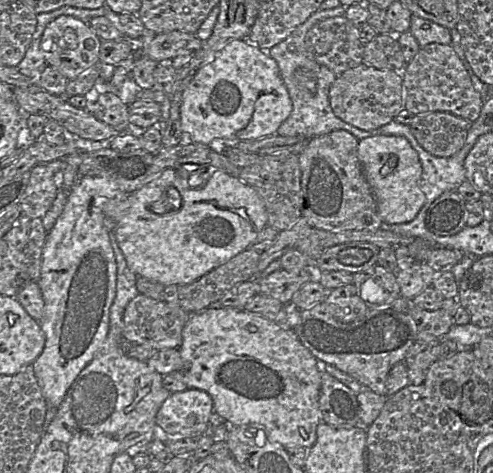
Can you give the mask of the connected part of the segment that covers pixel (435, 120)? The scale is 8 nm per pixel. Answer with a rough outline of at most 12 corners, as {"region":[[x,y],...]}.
{"region":[[447,112],[413,116],[409,128],[429,154],[448,158],[471,124]]}

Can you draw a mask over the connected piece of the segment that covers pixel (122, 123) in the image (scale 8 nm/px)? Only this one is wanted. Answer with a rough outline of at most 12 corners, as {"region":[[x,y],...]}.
{"region":[[106,92],[95,104],[96,118],[128,132],[129,106]]}

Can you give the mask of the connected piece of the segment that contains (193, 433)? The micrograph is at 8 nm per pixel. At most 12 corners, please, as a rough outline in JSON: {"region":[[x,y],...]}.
{"region":[[171,393],[156,415],[169,438],[205,434],[211,396]]}

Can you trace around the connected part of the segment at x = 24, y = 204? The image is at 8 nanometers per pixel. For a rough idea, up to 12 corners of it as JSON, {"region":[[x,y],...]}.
{"region":[[45,165],[30,170],[22,214],[41,219],[59,190]]}

